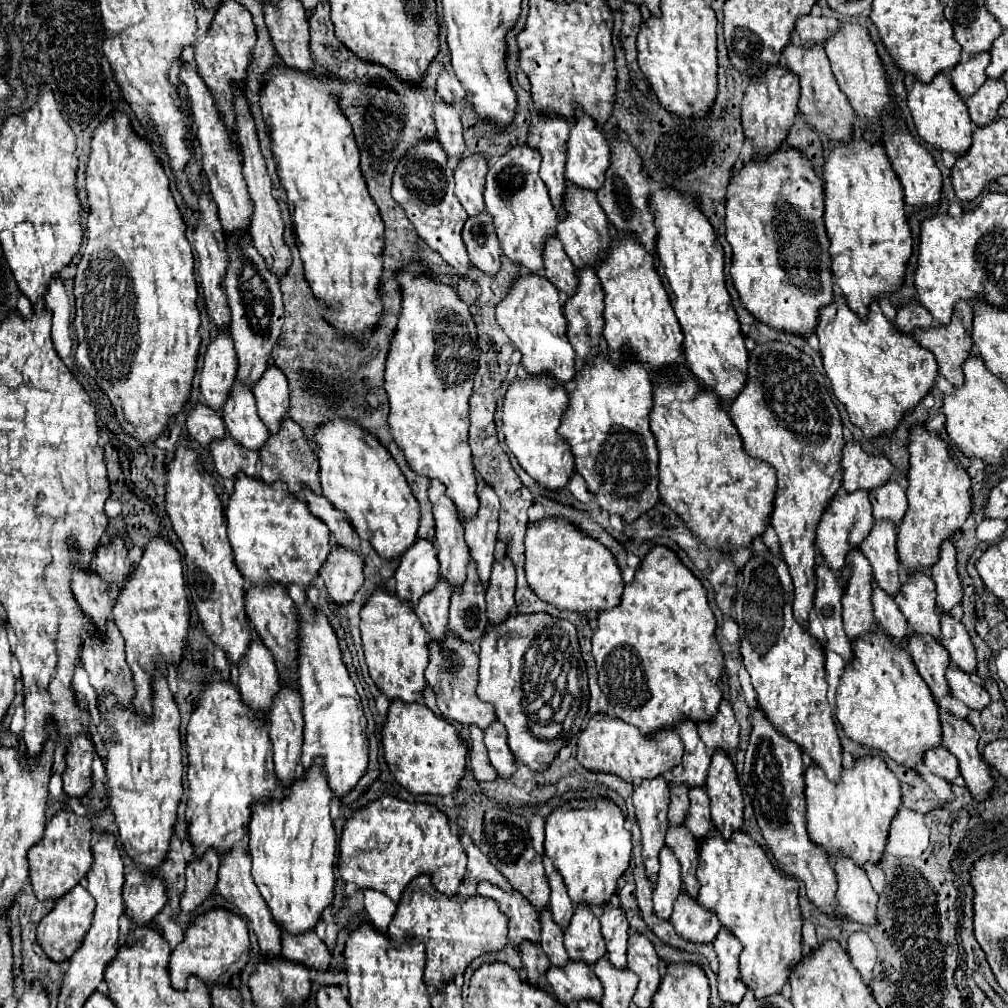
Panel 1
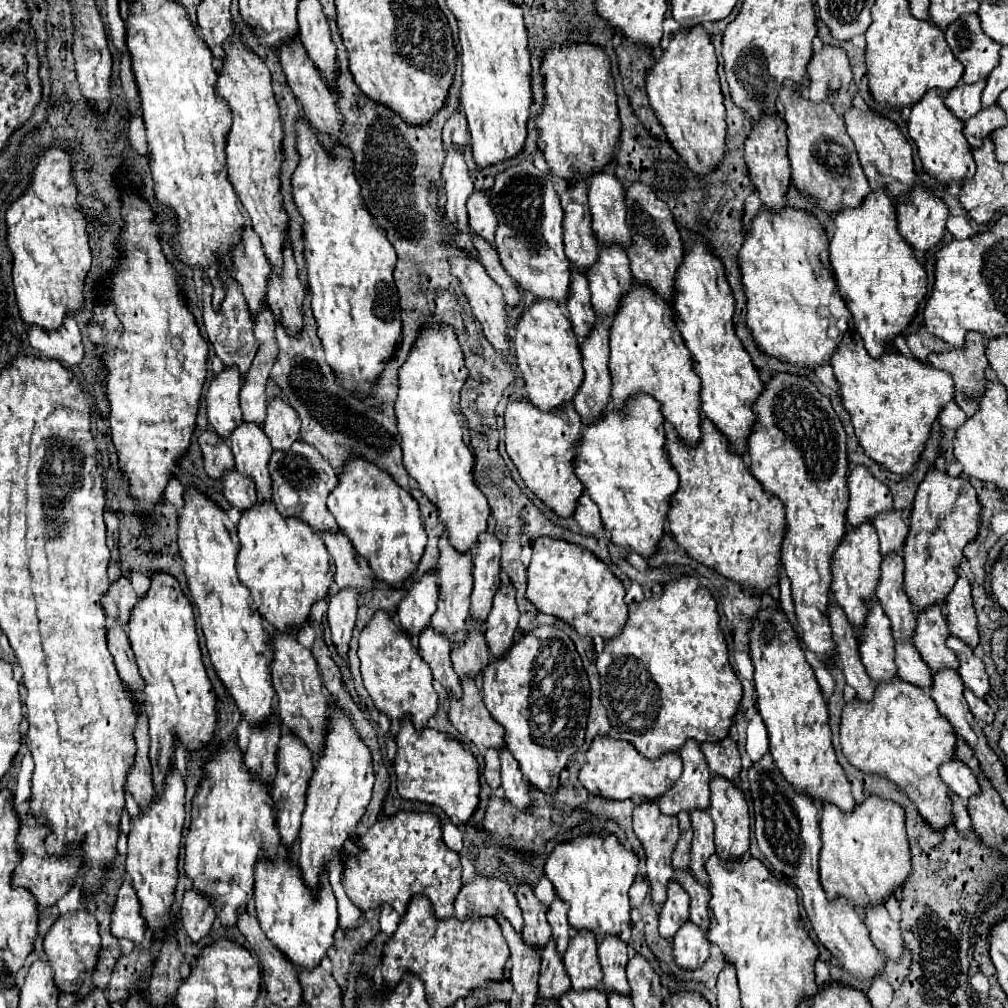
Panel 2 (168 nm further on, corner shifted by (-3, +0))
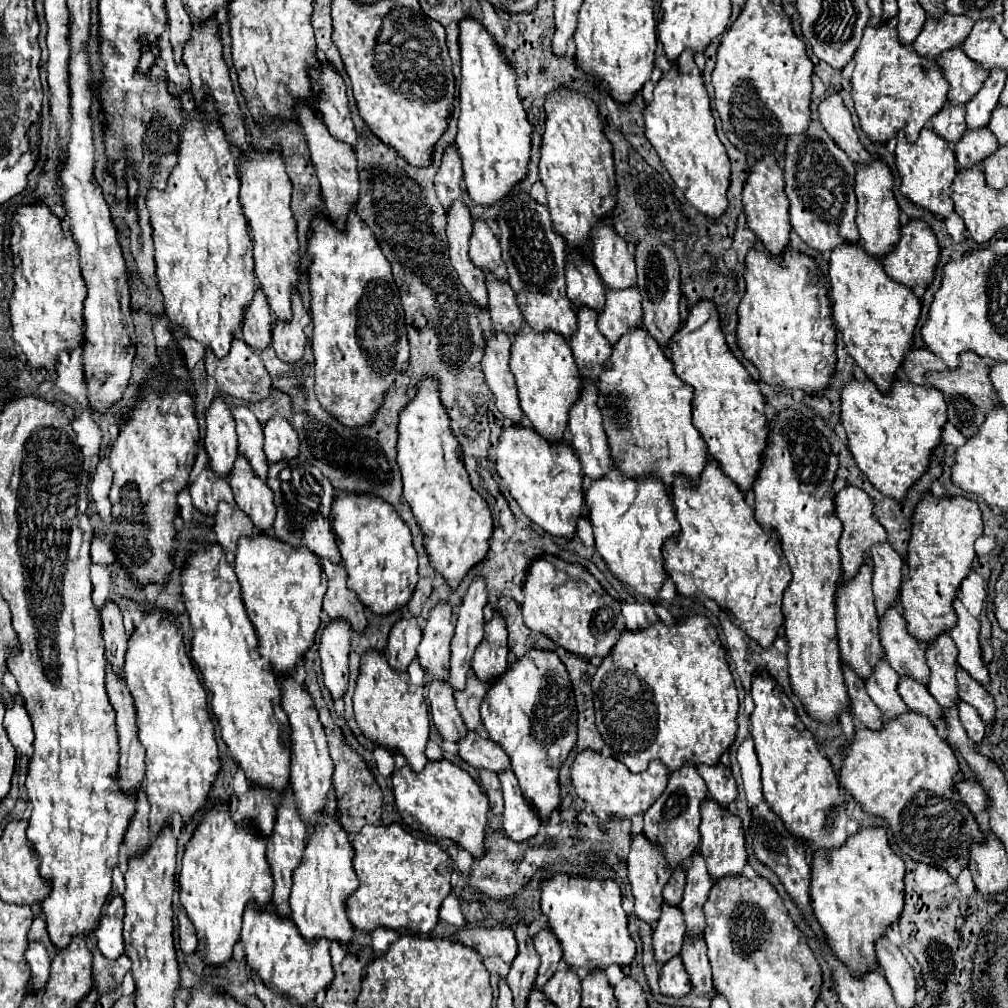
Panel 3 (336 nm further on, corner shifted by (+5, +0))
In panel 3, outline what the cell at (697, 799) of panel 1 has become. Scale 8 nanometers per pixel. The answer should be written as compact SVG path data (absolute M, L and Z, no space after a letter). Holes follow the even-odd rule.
M696 850L690 856L686 888L684 888L684 896L680 902L680 908L682 908L684 920L686 920L686 934L702 934L704 932L702 906L708 898L712 884L714 884L714 878L708 874L704 856L700 850Z

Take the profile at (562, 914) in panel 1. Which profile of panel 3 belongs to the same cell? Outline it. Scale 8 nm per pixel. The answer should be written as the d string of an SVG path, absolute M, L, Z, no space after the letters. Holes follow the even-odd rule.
M544 928L534 936L534 946L540 954L540 968L538 968L538 976L536 976L536 986L542 988L546 984L546 980L556 972L556 968L562 960L562 946L558 946L558 938L554 938L550 928Z

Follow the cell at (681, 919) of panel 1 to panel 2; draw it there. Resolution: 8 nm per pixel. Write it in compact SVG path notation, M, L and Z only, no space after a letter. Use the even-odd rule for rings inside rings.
M686 922L674 936L674 962L682 970L696 970L700 968L706 958L710 956L710 940L706 932L702 932L696 924Z

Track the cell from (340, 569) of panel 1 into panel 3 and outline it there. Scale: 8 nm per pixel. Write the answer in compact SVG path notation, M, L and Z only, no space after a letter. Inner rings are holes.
M344 618L330 620L320 636L320 660L324 684L332 698L340 698L348 684L348 652L350 652L350 624Z

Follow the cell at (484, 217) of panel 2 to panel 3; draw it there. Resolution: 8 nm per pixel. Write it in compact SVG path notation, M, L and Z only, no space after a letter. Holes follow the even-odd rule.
M472 220L474 230L470 236L470 258L472 262L482 268L494 272L500 280L506 278L506 266L500 256L500 244L498 238L494 236L492 228L484 220Z

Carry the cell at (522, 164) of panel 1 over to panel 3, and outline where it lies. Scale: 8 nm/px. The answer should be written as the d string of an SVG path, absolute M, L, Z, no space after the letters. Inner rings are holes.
M510 192L506 198L502 198L498 206L496 226L500 232L500 246L508 270L508 282L516 294L518 306L526 322L538 332L554 330L568 338L574 332L576 314L572 302L566 296L564 284L566 242L552 228L548 208L536 202L528 192Z

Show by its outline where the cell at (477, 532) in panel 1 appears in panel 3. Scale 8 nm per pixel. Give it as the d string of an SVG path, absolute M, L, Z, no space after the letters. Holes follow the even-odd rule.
M476 576L468 586L468 592L458 606L456 632L452 638L452 660L450 660L450 684L456 690L462 690L470 674L470 662L476 646L484 636L484 606L488 602L486 580Z

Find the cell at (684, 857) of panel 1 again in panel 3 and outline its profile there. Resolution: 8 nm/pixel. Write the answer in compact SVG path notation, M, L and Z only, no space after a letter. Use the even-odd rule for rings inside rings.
M686 936L684 946L680 952L686 970L690 974L692 986L696 994L706 994L712 988L712 972L710 972L710 962L706 954L706 942L702 936Z

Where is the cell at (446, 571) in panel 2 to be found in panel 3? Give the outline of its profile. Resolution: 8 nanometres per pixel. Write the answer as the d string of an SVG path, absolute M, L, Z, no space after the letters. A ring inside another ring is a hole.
M438 602L426 620L424 636L418 646L418 660L428 668L430 678L448 680L450 640L454 636L454 608L450 602Z

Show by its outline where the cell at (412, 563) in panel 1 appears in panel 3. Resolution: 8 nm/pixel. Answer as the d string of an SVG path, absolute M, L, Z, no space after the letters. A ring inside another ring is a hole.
M400 618L390 630L388 638L388 662L396 670L406 670L416 658L416 648L422 640L422 626L418 618Z

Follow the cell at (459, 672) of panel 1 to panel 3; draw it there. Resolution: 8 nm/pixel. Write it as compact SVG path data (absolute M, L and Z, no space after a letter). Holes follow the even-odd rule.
M466 730L466 736L458 742L458 754L464 762L472 764L474 768L490 768L500 772L510 766L506 752L486 734L482 736L478 730Z

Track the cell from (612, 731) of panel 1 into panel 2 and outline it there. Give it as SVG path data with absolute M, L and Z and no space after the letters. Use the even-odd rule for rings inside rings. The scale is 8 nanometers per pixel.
M594 738L590 750L586 752L586 760L580 768L580 784L596 796L606 800L658 800L682 774L682 760L678 754L662 754L658 760L642 758L636 748L624 740L612 738Z

